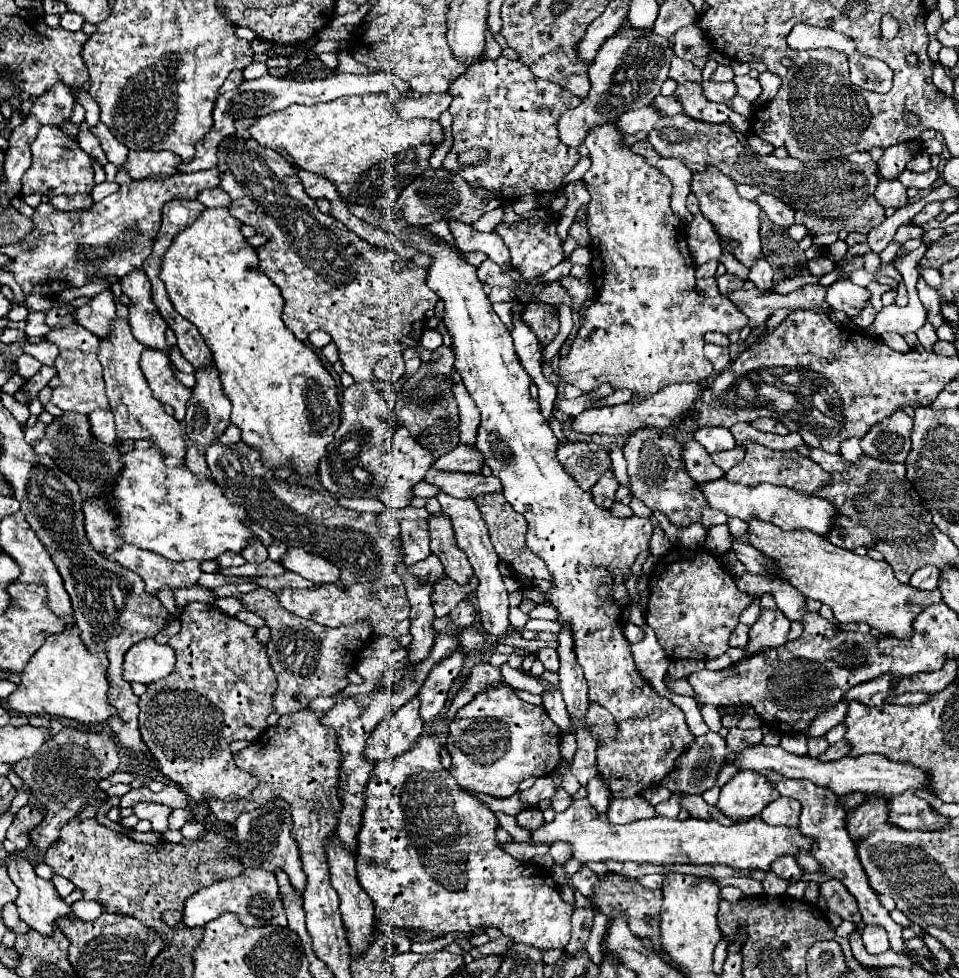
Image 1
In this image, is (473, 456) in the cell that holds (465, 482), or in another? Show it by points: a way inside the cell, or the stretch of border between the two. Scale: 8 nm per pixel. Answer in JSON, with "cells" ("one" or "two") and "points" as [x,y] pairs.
{"cells":"two","points":[[433,466],[435,467],[435,469],[438,469],[439,471],[448,471],[451,473],[481,472]]}

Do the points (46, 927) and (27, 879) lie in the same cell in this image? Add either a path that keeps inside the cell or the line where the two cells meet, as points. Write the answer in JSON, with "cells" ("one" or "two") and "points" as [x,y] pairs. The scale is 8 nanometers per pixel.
{"cells":"one","points":[[45,927]]}

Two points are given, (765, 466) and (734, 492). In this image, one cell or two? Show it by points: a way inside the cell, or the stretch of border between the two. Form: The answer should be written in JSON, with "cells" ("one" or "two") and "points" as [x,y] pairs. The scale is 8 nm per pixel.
{"cells":"two","points":[[724,478],[727,481],[742,483],[746,486],[771,483],[774,486],[789,487],[789,489],[795,489],[795,491],[812,494]]}

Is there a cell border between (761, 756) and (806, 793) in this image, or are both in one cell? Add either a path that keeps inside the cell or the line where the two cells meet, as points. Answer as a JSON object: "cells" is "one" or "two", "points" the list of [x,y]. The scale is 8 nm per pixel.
{"cells":"two","points":[[760,770],[774,769],[774,772],[785,774],[785,777],[788,778],[812,781],[815,785],[830,789],[840,798]]}

